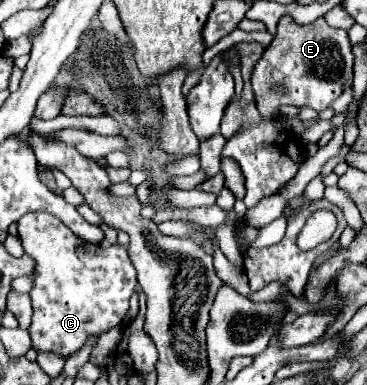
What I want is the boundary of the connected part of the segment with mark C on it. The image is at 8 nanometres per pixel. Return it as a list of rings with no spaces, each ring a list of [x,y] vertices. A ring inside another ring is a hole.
[[[31,212],[21,216],[17,222],[17,230],[25,254],[33,256],[37,262],[33,274],[35,286],[29,292],[33,300],[33,322],[29,326],[29,332],[33,348],[37,352],[43,350],[43,352],[57,352],[61,356],[71,356],[75,350],[83,346],[83,342],[91,334],[103,334],[123,322],[129,310],[129,298],[137,286],[135,268],[125,248],[121,246],[101,248],[99,244],[89,244],[77,238],[57,216],[47,212]]]

